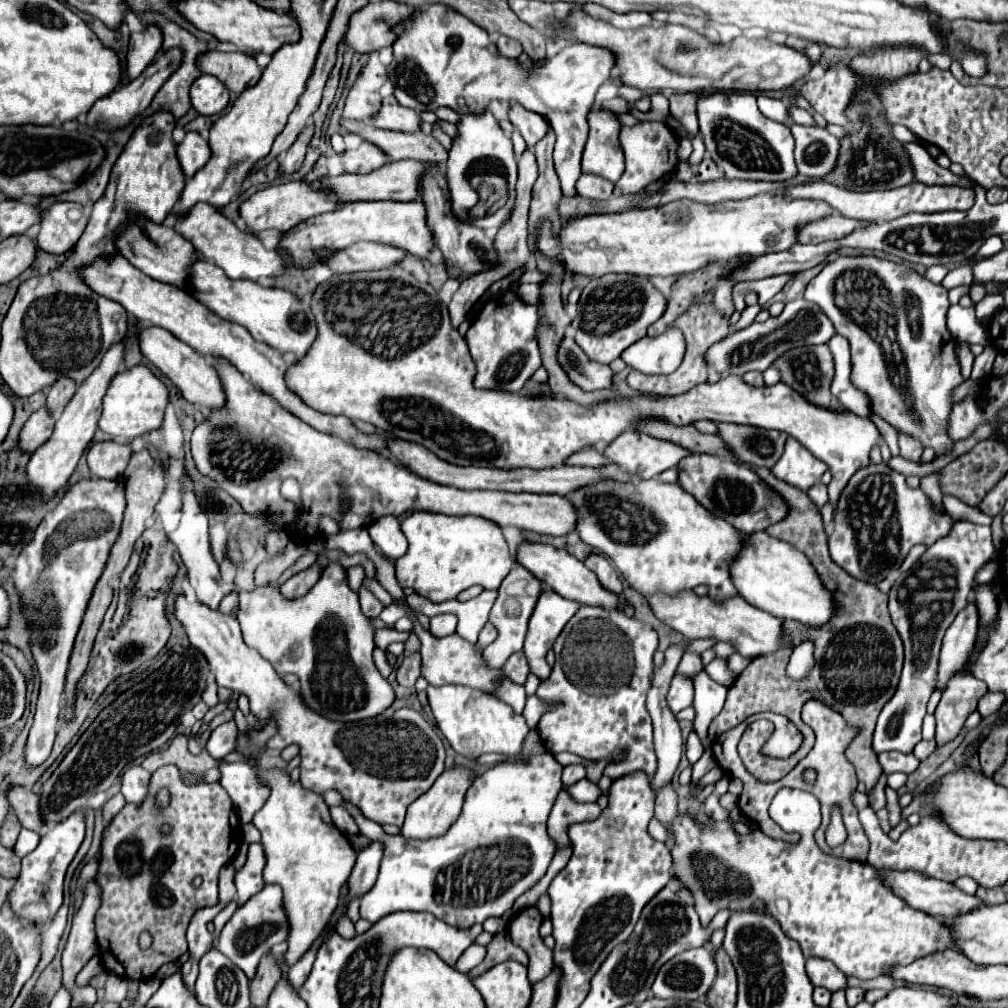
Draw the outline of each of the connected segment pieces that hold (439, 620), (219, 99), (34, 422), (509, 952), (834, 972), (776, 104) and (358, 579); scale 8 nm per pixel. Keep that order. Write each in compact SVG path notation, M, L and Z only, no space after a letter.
M452 613L436 615L430 619L430 633L436 637L444 637L444 635L456 633L456 625L458 625L456 615L452 615Z
M202 73L190 89L190 99L194 109L200 115L216 115L226 109L230 101L230 91L224 83L220 83L216 77Z
M40 407L36 413L30 415L30 419L26 421L22 433L20 433L20 447L28 453L36 451L42 443L48 441L48 437L52 435L54 429L54 417L50 415L50 411L46 407Z
M502 931L502 933L496 933L496 935L492 937L492 941L486 945L488 953L486 953L484 961L472 971L472 977L480 975L480 973L484 973L494 965L508 961L508 959L514 959L514 961L518 961L518 963L522 963L522 965L528 967L528 955L524 953L524 949L520 949L518 945L514 945L512 939L506 937L506 935L508 935L508 933Z
M816 957L808 959L806 961L806 973L808 973L814 987L824 987L832 993L848 987L846 975L840 973L840 969L836 969L836 965L832 965L830 961L816 961Z
M758 97L758 107L760 111L770 117L772 121L780 121L784 125L790 123L790 113L788 113L788 107L778 101L778 99L770 99L770 97Z
M360 565L350 567L350 569L346 571L346 579L348 579L348 587L358 593L362 585L362 579L364 579L364 569L362 569Z

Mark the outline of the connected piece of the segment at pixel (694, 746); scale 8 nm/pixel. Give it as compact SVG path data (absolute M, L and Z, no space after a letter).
M692 731L690 737L688 737L688 743L686 743L686 757L688 757L688 763L694 765L694 763L702 757L702 753L704 753L704 747L702 747L698 735Z

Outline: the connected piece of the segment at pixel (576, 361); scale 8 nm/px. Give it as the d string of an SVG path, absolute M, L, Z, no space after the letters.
M564 339L558 349L558 361L568 379L584 391L614 389L614 371L608 365L590 361L574 339Z

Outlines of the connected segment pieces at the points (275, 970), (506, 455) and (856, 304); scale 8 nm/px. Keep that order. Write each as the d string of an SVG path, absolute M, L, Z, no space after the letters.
M268 953L266 957L262 957L260 965L258 965L258 973L256 977L250 981L250 993L252 993L252 1005L254 1007L266 1007L268 997L272 993L272 989L276 987L276 981L282 979L282 969L280 963Z
M382 269L382 271L364 271L364 273L350 273L350 275L332 275L330 281L322 283L316 291L314 291L314 297L312 297L312 311L314 311L314 317L316 317L316 323L318 323L318 337L314 341L314 345L310 347L310 353L306 353L304 359L296 361L290 371L288 371L288 387L292 391L296 391L302 401L306 405L310 405L312 409L320 411L320 413L330 413L330 415L346 415L350 419L362 419L362 421L368 421L372 425L376 425L378 429L382 431L392 431L396 433L400 439L404 441L412 441L412 443L418 443L422 447L426 447L428 451L432 451L436 457L448 461L448 463L454 463L454 465L492 465L492 467L504 467L504 469L512 469L512 467L532 467L532 469L540 469L540 467L556 467L560 463L564 463L572 453L584 449L584 447L594 447L598 441L614 441L622 431L630 431L630 429L636 429L638 423L646 421L646 419L658 419L658 421L666 421L666 423L672 423L676 427L684 427L684 425L692 425L700 419L708 419L708 421L716 421L716 423L736 423L736 425L754 425L754 427L762 427L762 429L776 429L776 431L784 431L788 433L790 437L798 439L810 453L814 453L818 459L822 459L824 463L828 463L830 471L832 471L832 481L828 483L828 497L830 497L830 503L832 507L836 507L838 499L840 499L840 493L842 489L846 487L846 483L850 481L850 477L866 467L870 463L870 449L878 443L880 435L874 427L874 423L870 419L864 419L864 417L856 417L854 413L850 411L844 411L844 413L830 413L828 409L816 409L814 405L808 405L808 401L804 401L804 397L800 397L794 389L788 389L788 385L784 383L776 383L772 387L752 387L748 383L744 383L742 377L738 375L726 375L722 377L720 381L716 383L702 383L702 385L696 385L692 387L690 391L682 393L682 395L674 395L674 397L628 397L628 395L620 395L618 399L610 399L610 401L600 401L598 405L594 407L582 407L574 401L568 401L568 399L560 399L560 397L552 397L552 395L528 395L528 393L508 393L508 391L500 391L500 389L476 389L474 387L474 375L476 375L476 365L468 353L468 345L464 341L464 337L458 333L458 329L452 329L452 323L450 323L450 315L448 315L448 309L446 305L440 301L440 297L436 297L436 291L432 285L428 283L422 283L418 281L414 275L410 275L408 271L404 269Z
M838 257L836 261L828 263L828 265L808 283L804 297L806 297L808 301L816 303L816 305L828 315L828 319L830 319L832 325L836 327L836 333L840 333L842 337L848 339L850 351L852 351L852 383L870 397L872 413L876 413L876 415L880 415L882 419L886 419L886 421L888 421L890 425L894 425L898 431L908 433L908 435L920 439L924 447L934 447L934 451L940 453L940 455L950 453L952 447L954 447L954 441L952 441L950 437L946 437L946 433L944 433L948 413L952 411L950 395L952 395L952 389L954 389L956 385L960 385L964 379L962 379L962 375L960 375L960 365L958 365L958 357L956 357L956 343L954 343L954 339L950 337L950 333L948 333L948 329L946 329L946 311L948 311L948 307L950 307L950 303L948 303L948 291L946 291L942 285L936 285L936 283L924 279L924 277L918 275L914 269L910 269L908 265L898 265L898 263L892 263L892 261L886 261L886 259L878 259L878 257Z

